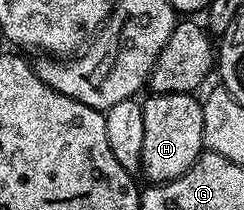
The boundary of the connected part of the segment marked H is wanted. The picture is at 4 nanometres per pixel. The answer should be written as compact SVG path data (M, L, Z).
M154 94L140 106L140 170L154 184L171 182L181 174L187 174L192 164L204 153L204 112L202 103L194 94Z

